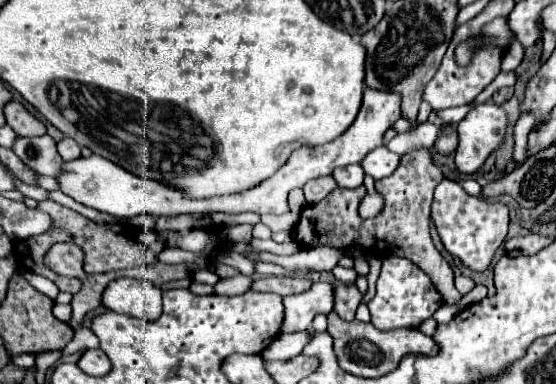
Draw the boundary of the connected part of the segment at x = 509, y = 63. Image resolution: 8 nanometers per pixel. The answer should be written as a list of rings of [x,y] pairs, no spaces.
[[[515,41],[515,43],[507,49],[507,53],[505,53],[503,63],[501,63],[501,69],[503,69],[503,71],[513,71],[513,69],[517,69],[519,63],[523,61],[523,57],[525,57],[525,49],[523,49],[523,45],[521,45],[519,41]]]

